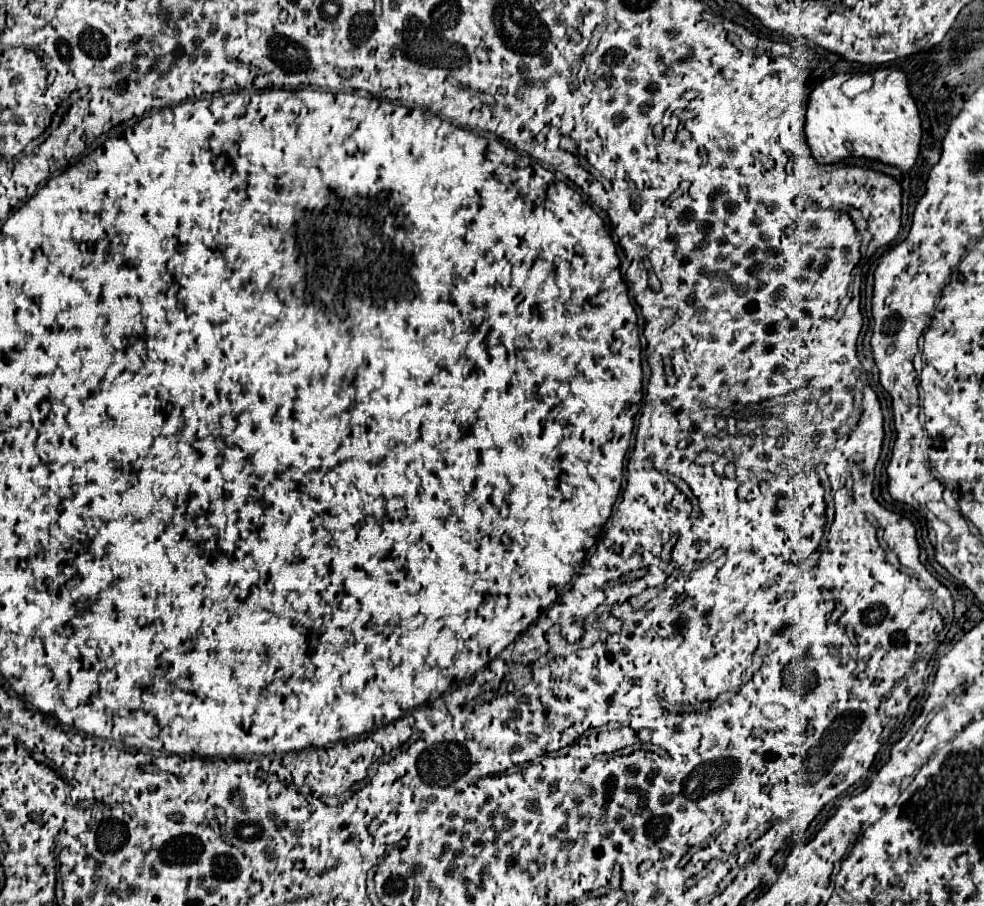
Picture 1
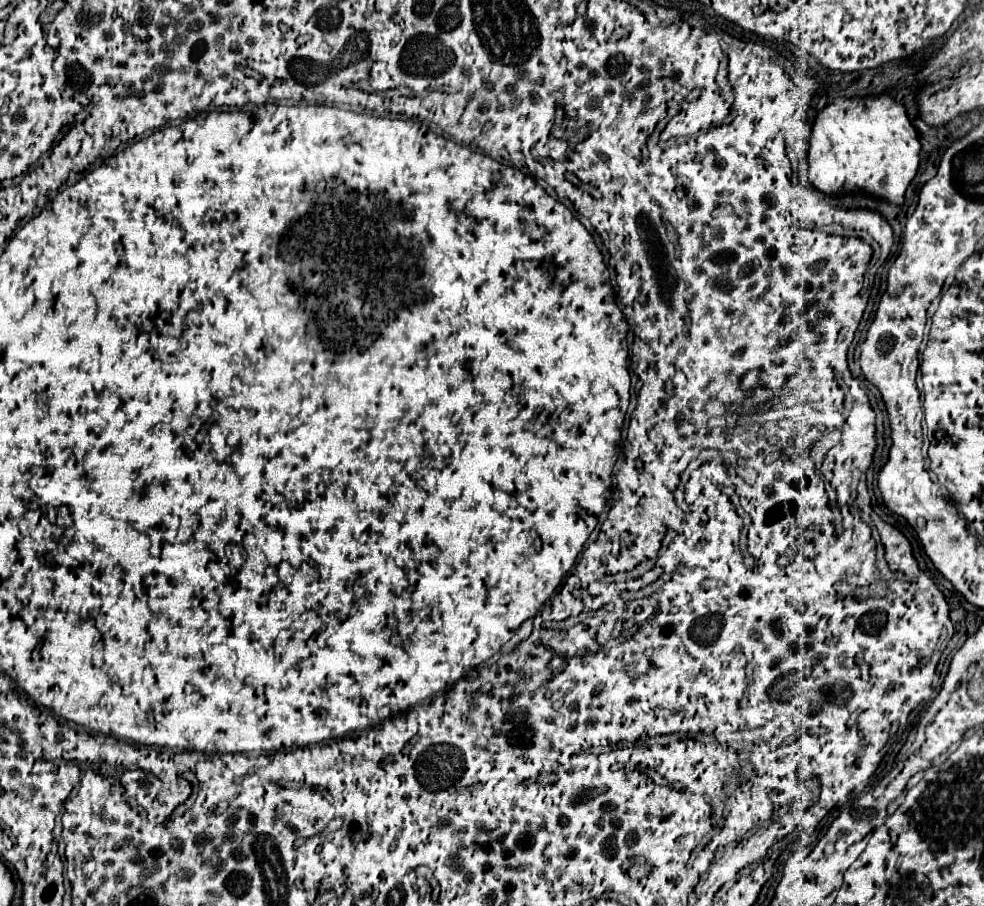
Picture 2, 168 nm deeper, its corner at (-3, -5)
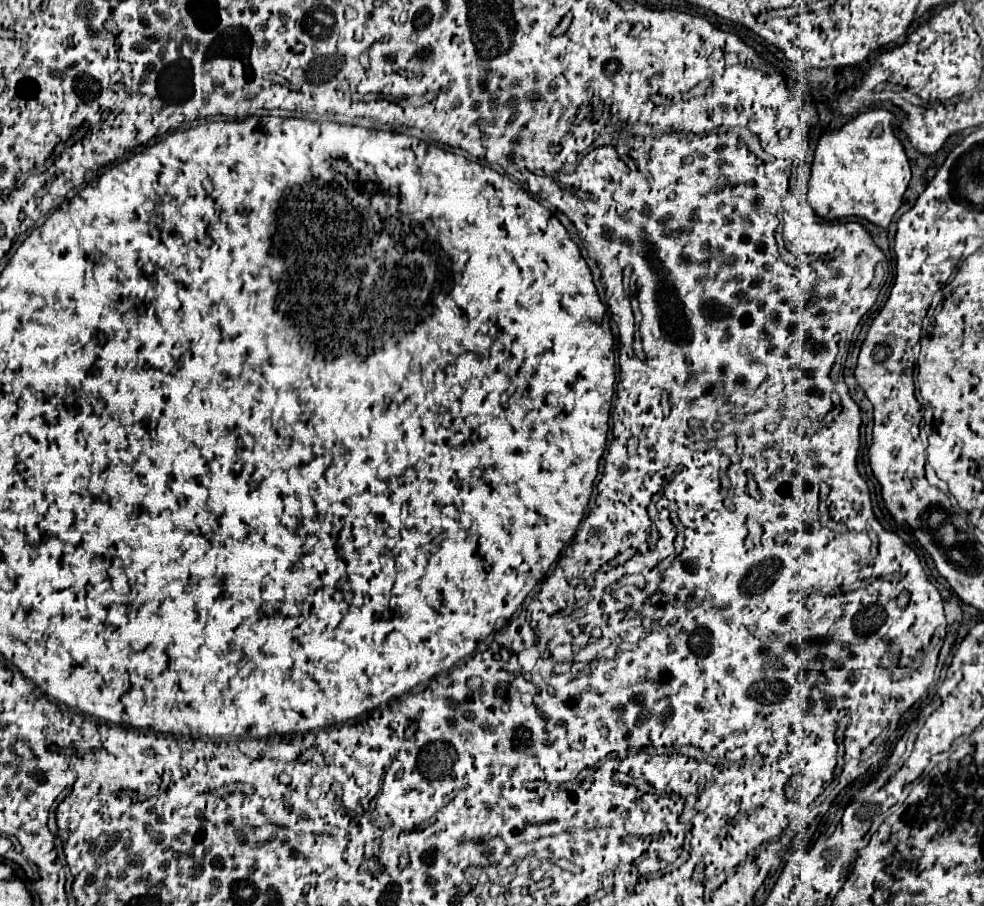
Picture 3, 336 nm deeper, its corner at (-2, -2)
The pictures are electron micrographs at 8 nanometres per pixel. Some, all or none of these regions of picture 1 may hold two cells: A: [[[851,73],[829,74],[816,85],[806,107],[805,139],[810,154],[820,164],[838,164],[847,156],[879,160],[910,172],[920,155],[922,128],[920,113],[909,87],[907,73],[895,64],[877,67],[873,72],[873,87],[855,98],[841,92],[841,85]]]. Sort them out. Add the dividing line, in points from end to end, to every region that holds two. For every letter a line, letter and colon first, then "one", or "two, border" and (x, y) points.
A: one

